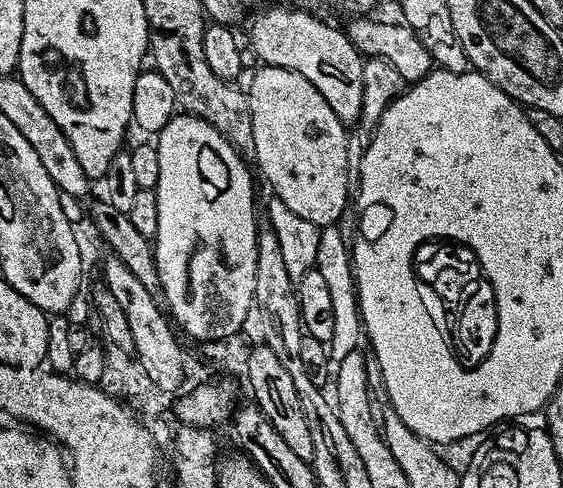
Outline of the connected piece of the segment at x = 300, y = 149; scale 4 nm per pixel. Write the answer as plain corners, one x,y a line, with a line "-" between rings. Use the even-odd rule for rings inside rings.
264,65
246,85
250,115
254,119
255,168
272,184
275,200
286,203
294,215
310,219
318,226
335,225
349,208
350,194
347,187
347,141
350,138
345,122
334,115
330,103
322,99
318,87
310,79
302,79
298,71
286,67

